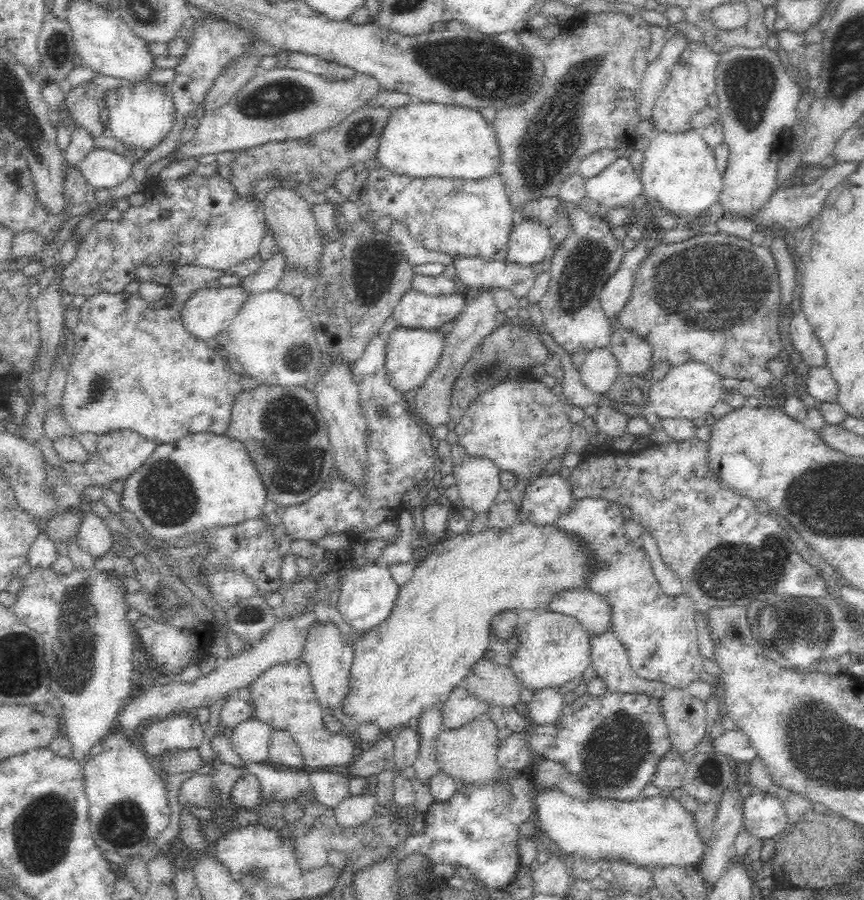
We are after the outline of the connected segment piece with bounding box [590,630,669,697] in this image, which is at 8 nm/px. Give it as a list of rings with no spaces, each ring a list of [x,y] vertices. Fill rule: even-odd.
[[[612,630],[600,635],[591,634],[590,649],[591,665],[607,683],[608,691],[640,691],[650,696],[662,697],[669,688],[662,682],[641,678],[632,669],[626,645],[618,640]]]

